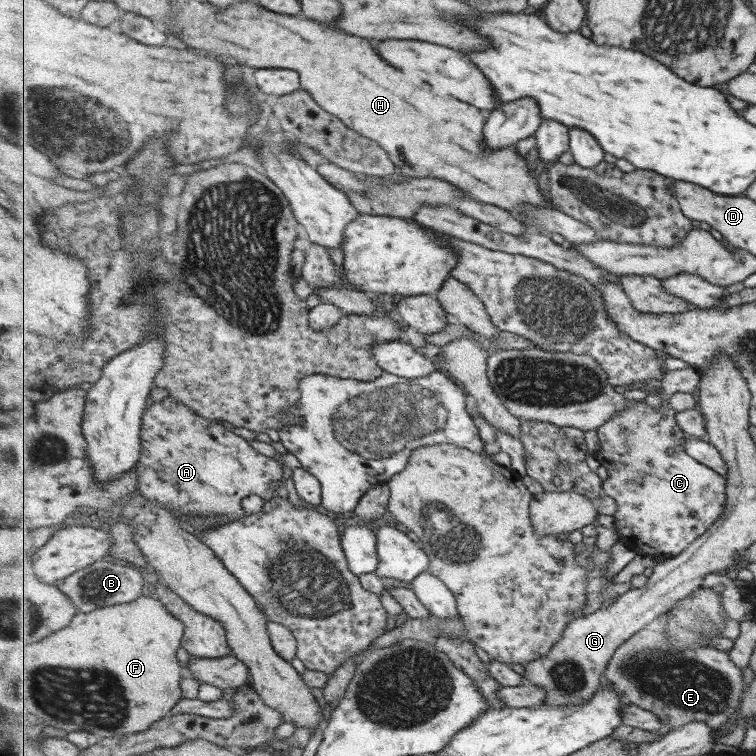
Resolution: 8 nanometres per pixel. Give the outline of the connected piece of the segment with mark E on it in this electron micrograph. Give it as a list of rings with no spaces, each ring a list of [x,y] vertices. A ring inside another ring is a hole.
[[[649,626],[620,646],[603,679],[615,693],[633,705],[652,711],[671,730],[701,721],[715,732],[742,706],[745,682],[741,669],[728,651],[713,647],[676,651],[665,631]]]

